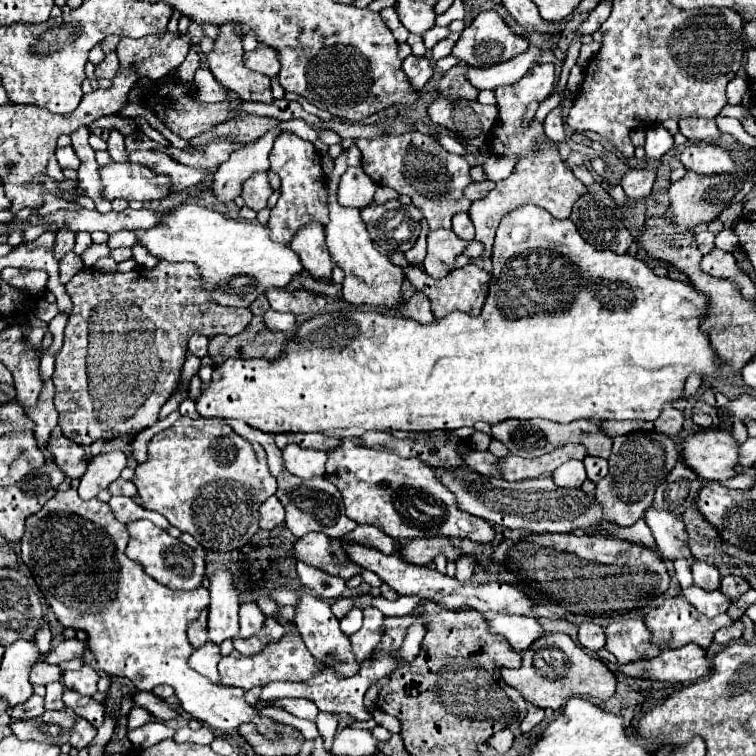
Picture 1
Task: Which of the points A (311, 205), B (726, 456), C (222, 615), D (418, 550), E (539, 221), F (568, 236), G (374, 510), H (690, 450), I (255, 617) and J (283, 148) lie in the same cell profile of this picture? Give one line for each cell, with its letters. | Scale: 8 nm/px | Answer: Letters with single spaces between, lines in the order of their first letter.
A J
B H
C
D
E F
G
I

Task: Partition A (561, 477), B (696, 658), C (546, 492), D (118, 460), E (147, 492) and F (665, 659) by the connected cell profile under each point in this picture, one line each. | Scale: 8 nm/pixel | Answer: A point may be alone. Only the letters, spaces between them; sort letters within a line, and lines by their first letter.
A
B F
C
D
E

